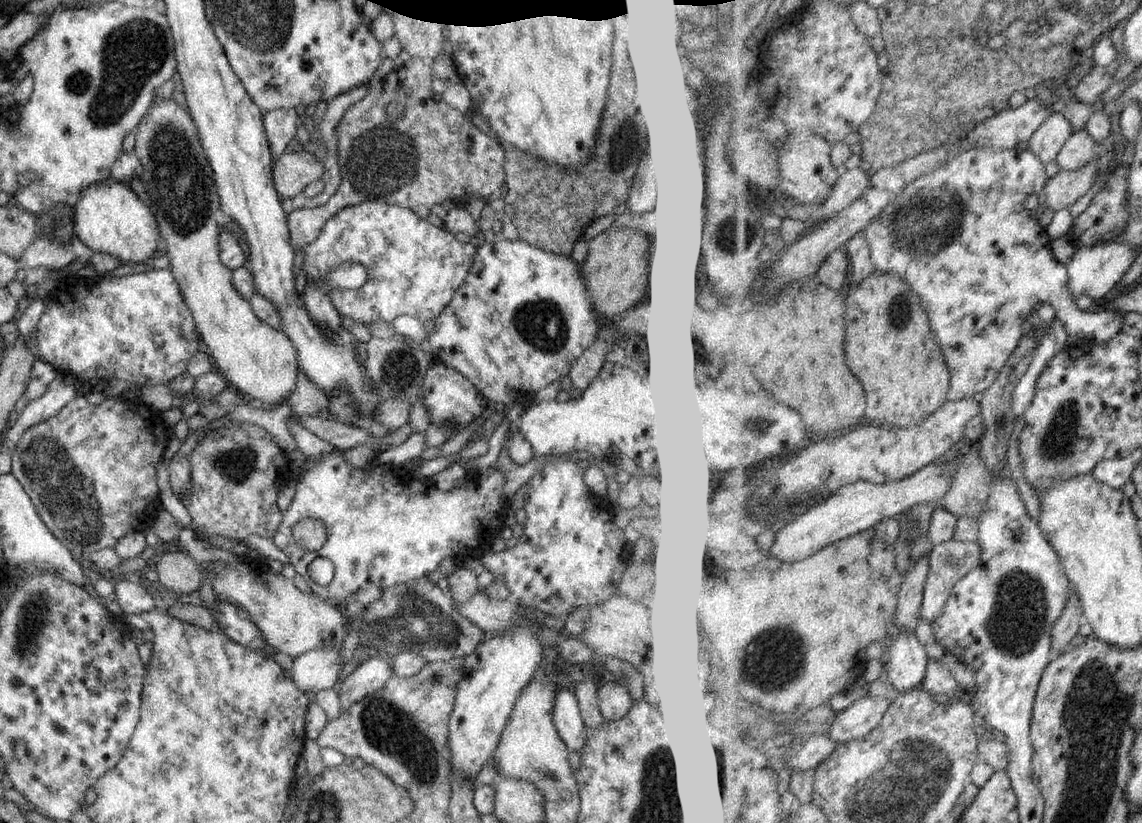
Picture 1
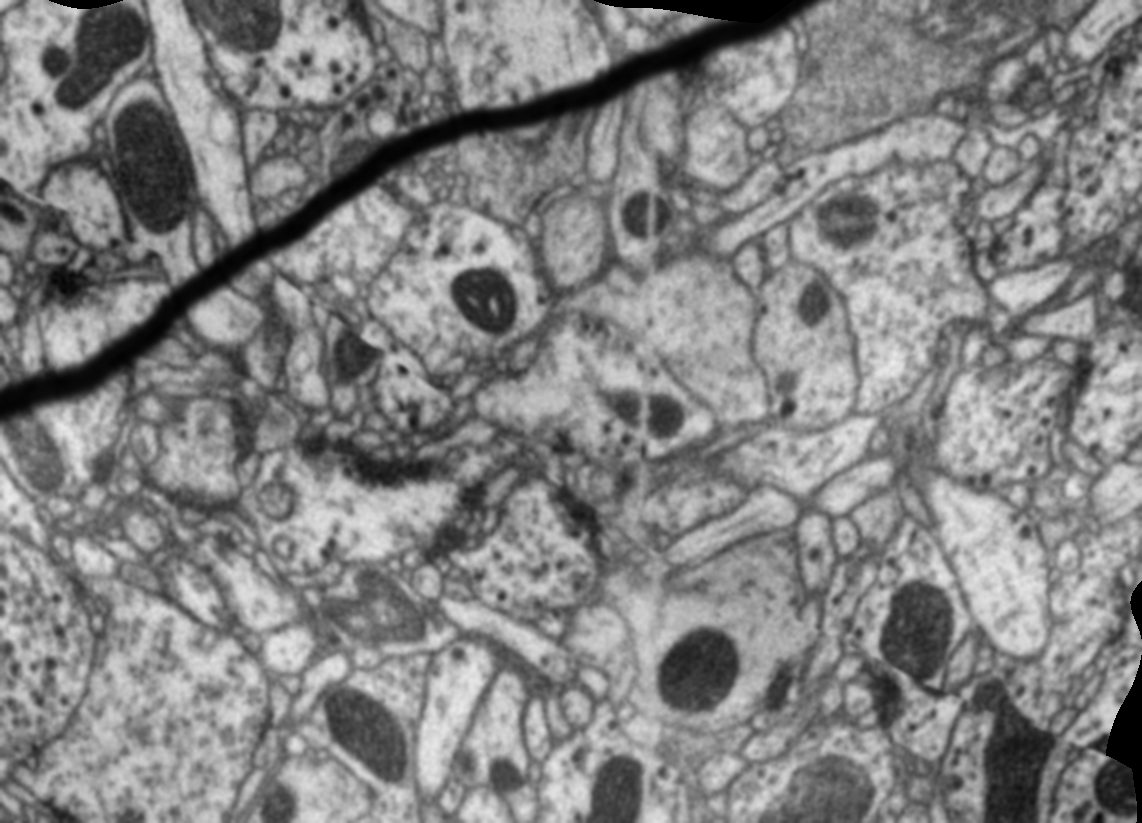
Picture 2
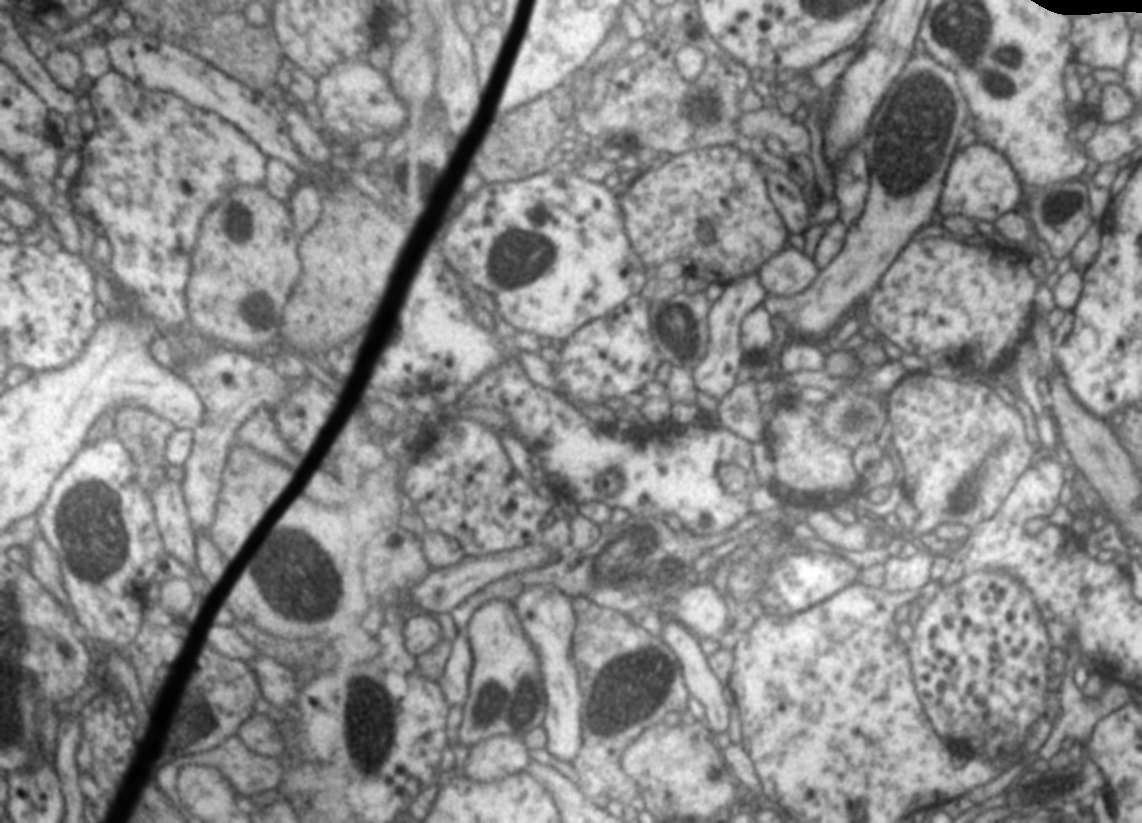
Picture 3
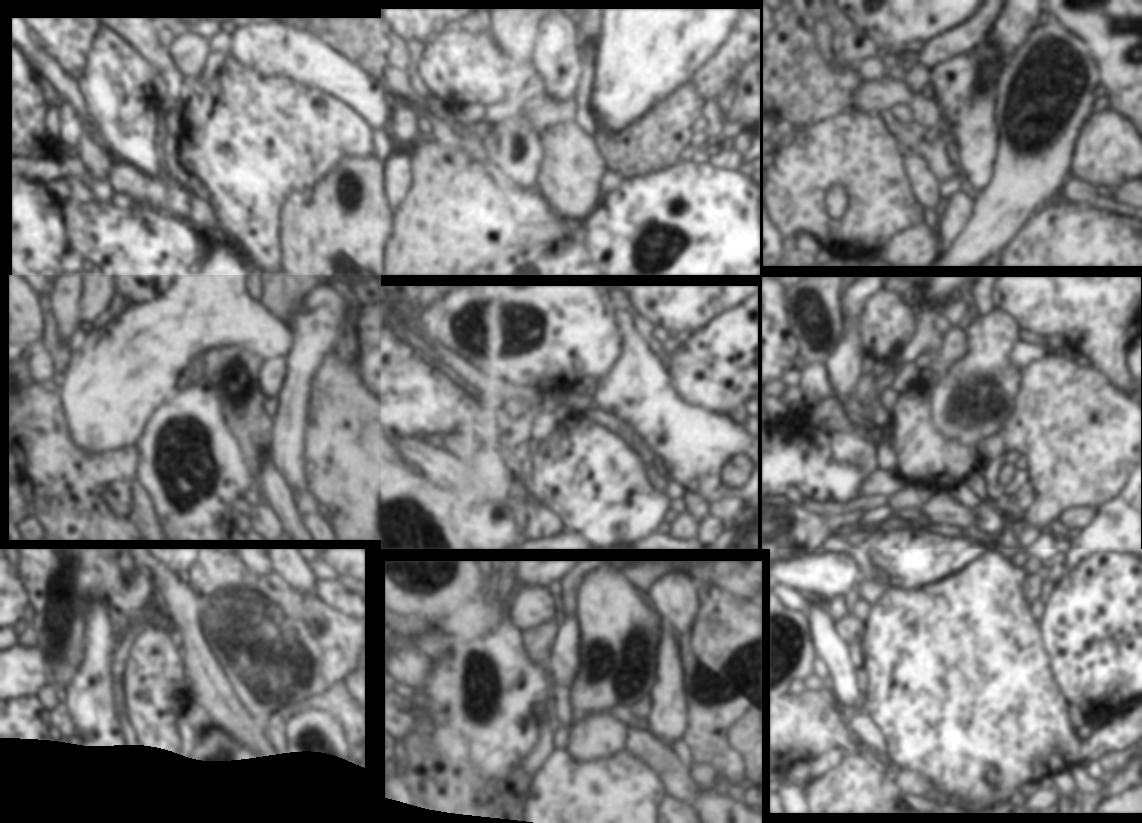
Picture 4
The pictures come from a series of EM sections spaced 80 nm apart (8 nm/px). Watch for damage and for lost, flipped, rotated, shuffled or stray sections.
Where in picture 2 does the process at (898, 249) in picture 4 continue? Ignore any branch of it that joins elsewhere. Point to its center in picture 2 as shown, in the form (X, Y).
(251, 276)

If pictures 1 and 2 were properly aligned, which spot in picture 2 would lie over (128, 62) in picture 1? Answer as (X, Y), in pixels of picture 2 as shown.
(102, 43)

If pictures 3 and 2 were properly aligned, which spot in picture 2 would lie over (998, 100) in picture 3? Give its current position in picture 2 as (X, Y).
(67, 107)

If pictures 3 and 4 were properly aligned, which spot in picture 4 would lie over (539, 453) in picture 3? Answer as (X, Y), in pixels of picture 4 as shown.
(669, 445)

